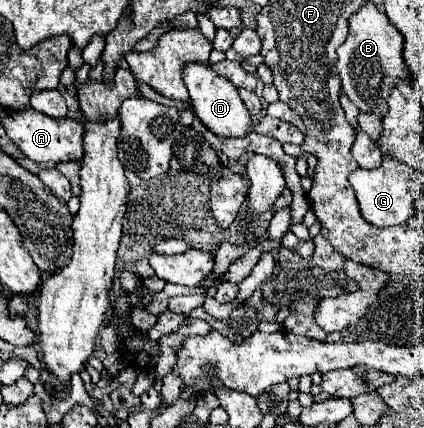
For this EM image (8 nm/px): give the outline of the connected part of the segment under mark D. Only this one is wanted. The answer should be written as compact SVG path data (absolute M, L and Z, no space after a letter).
M190 62L182 68L182 80L190 92L194 112L202 120L206 128L210 128L214 134L220 138L230 138L230 136L246 136L252 124L250 112L246 112L246 106L242 104L242 98L238 96L238 90L222 76L218 76L210 64L202 62Z

